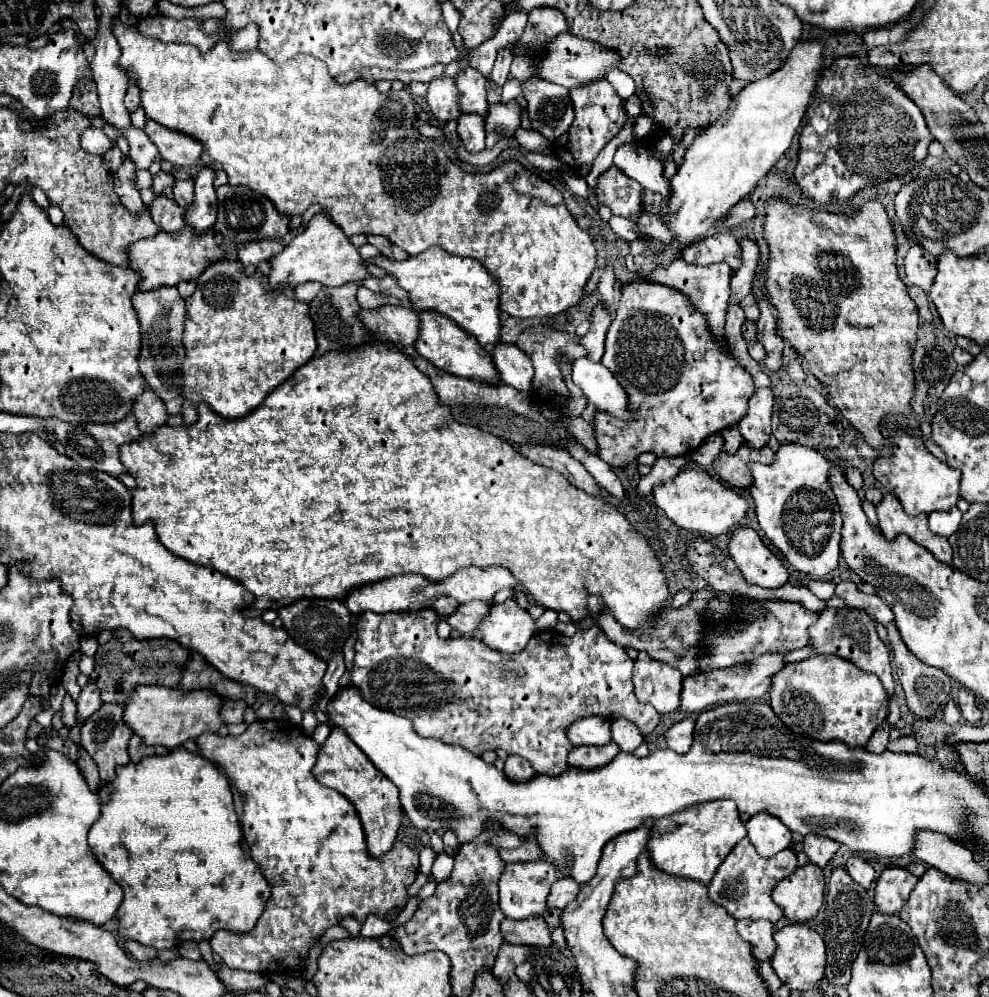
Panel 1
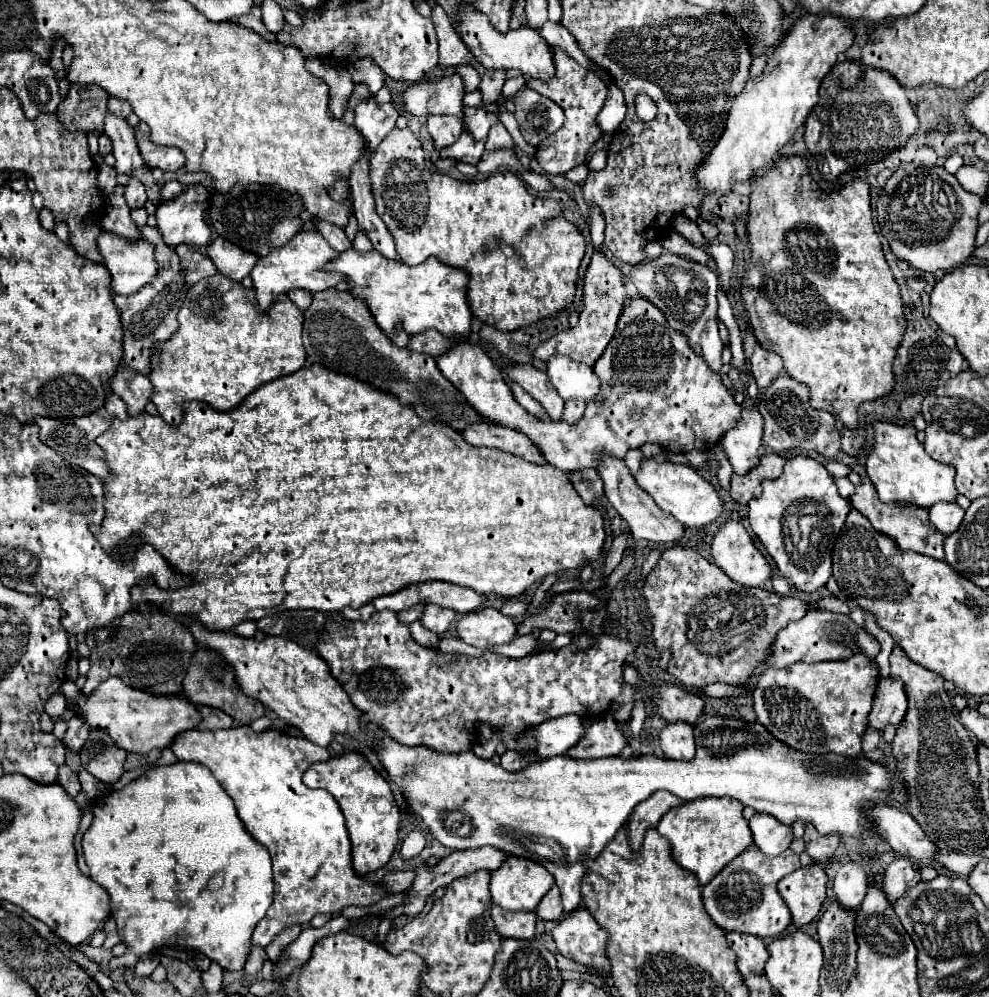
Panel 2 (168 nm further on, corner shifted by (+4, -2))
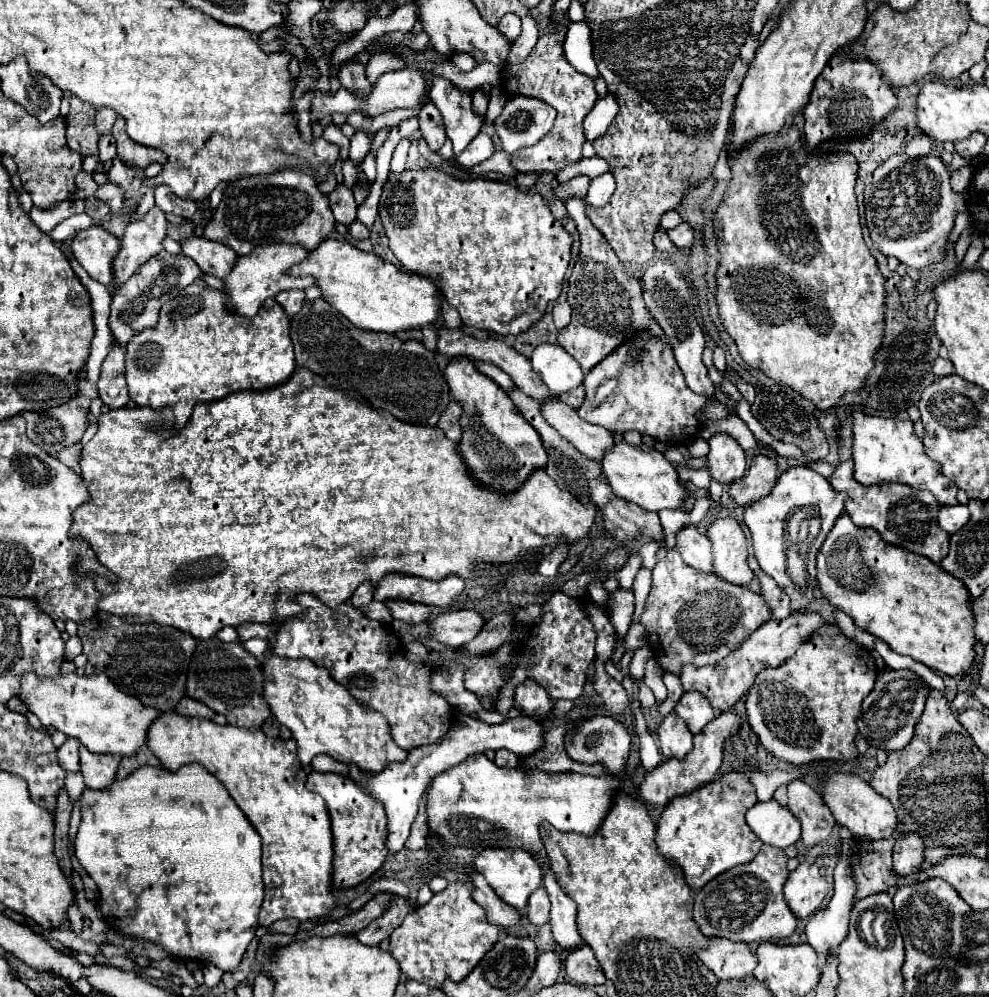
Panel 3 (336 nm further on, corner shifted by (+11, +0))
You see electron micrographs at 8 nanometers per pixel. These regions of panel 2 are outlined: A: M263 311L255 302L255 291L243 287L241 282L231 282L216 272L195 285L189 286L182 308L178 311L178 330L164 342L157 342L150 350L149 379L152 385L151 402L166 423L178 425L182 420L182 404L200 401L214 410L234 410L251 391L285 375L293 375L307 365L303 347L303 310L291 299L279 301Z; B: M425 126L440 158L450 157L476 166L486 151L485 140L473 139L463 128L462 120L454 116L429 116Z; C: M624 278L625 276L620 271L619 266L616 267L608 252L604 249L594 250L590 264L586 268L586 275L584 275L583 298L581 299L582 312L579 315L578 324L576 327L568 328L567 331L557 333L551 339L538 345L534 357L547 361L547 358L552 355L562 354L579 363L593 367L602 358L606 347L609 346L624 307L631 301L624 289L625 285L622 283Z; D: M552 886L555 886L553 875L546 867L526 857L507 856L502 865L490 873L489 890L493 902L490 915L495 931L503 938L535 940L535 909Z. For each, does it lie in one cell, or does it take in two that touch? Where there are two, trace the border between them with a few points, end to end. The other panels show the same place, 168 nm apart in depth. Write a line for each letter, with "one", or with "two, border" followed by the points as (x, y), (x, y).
A: one
B: two, border (464, 129), (456, 141), (439, 151)
C: one
D: two, border (493, 904), (498, 904), (506, 910), (534, 911)

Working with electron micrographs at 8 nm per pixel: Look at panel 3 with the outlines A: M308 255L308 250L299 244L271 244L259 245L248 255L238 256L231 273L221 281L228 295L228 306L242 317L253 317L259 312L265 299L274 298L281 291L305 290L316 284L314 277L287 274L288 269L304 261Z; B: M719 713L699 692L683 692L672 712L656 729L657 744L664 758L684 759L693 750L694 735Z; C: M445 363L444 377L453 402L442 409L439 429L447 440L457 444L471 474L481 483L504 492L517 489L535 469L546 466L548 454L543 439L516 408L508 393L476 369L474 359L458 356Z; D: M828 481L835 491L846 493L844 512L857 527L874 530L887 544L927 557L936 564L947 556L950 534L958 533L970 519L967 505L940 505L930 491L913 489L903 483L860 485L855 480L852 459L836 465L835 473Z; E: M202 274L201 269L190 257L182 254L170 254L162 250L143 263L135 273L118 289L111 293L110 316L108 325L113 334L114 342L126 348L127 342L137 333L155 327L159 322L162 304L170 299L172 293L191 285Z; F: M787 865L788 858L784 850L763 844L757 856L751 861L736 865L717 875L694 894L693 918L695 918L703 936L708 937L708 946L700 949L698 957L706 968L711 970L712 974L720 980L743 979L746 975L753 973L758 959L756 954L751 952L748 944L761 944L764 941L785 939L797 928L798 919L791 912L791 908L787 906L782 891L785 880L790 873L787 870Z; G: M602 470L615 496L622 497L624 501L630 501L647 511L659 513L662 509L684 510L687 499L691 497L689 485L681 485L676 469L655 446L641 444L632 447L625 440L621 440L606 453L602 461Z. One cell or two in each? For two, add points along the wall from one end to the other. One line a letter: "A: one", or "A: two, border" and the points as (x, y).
A: one
B: two, border (671, 712), (683, 721), (693, 736)
C: two, border (453, 401), (462, 410), (459, 419), (462, 434), (457, 444)
D: two, border (940, 505), (936, 514), (937, 523), (949, 534)
E: one
F: two, border (708, 938), (711, 936), (723, 936), (731, 940), (748, 943)
G: one

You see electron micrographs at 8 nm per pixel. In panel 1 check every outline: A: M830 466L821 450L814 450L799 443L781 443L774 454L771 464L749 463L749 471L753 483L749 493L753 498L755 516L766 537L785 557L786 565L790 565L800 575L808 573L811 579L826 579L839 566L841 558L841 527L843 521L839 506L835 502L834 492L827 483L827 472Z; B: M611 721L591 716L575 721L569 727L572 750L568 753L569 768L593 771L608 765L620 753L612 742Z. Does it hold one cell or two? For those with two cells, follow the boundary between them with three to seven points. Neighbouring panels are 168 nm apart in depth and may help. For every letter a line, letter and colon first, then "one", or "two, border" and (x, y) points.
A: one
B: two, border (611, 742), (602, 745), (583, 744), (573, 746)

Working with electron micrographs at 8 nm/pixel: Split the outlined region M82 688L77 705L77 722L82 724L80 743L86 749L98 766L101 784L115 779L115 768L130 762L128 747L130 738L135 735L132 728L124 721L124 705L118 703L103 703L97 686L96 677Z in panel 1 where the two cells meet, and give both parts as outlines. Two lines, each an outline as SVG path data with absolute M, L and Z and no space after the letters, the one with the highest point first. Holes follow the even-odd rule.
M96 677L82 688L80 697L75 703L77 705L77 722L83 724L91 714L97 712L99 706L103 705L101 693L97 686Z
M103 703L97 712L83 722L80 730L80 743L86 749L98 766L101 784L115 779L115 768L130 762L128 747L130 738L135 735L132 728L124 721L124 705L118 703Z

